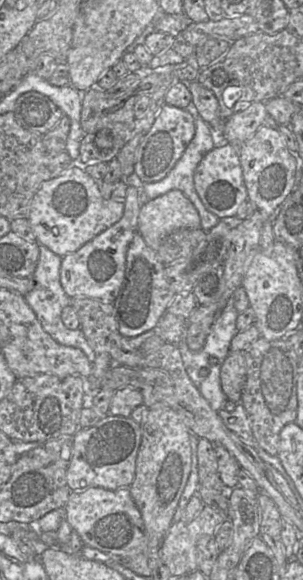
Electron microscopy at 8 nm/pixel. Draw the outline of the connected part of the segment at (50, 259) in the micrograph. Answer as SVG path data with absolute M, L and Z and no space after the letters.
M39 245L39 260L35 272L32 276L34 288L24 296L25 301L33 310L43 330L61 345L80 349L86 357L93 363L95 351L90 346L87 338L80 329L68 329L61 319L62 310L70 306L71 298L65 293L60 283L60 267L62 257L51 252L43 245Z

